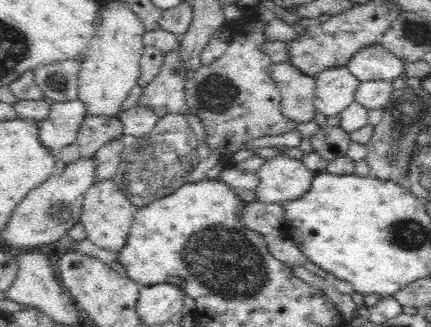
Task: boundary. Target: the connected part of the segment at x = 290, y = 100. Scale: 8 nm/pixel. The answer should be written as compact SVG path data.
M291 62L273 63L270 75L281 89L283 114L298 123L313 121L315 78L307 76Z

